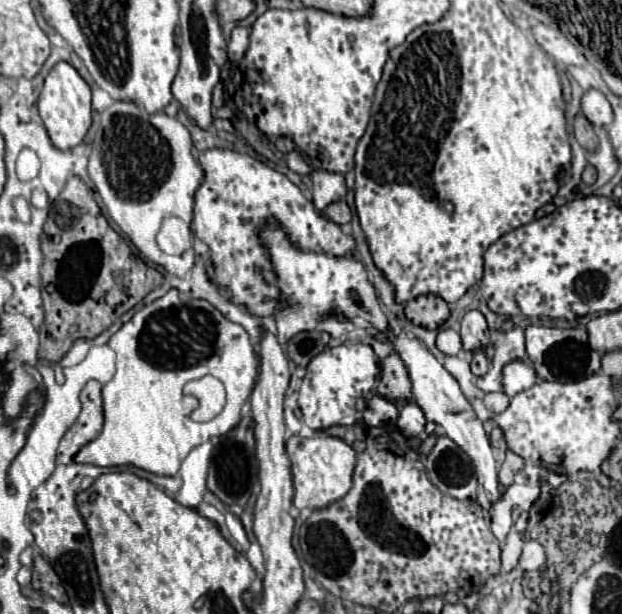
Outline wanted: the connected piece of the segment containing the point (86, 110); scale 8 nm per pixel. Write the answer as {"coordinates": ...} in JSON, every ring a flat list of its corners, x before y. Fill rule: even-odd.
{"coordinates":[[57,62,53,66,49,76,45,78,37,106,39,106,39,116,49,132,49,138,59,150,69,150,83,142,91,126,91,114,93,114,91,88,69,62]]}

